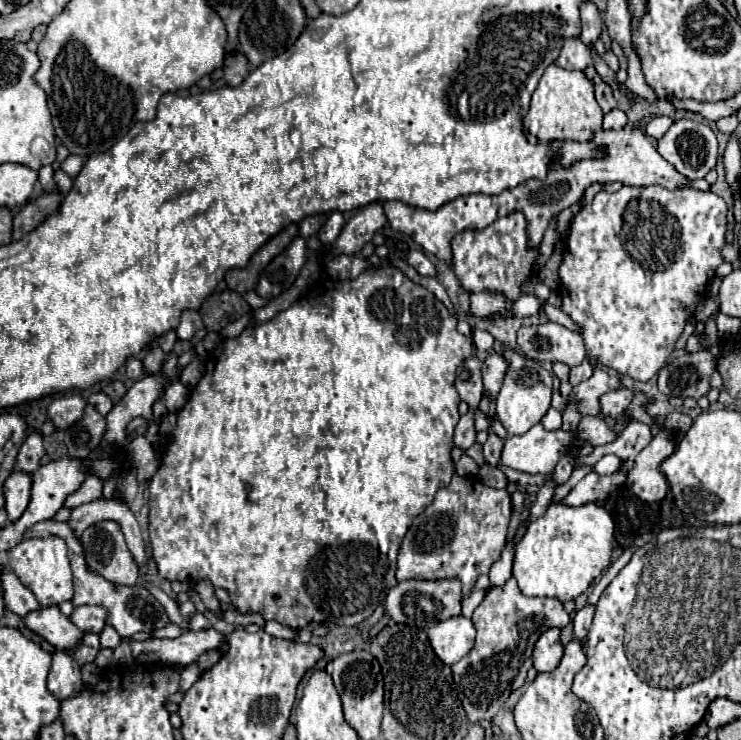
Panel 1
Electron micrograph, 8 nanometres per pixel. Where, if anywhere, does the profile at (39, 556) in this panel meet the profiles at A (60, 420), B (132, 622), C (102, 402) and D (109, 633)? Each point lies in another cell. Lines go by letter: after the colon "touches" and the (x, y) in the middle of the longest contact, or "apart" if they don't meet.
A: apart
B: touches (67, 555)
C: apart
D: apart

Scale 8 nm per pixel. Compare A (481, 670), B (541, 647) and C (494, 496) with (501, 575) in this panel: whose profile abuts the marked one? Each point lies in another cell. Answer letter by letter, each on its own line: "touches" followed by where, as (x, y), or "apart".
A: touches (501, 585)
B: apart
C: touches (497, 559)

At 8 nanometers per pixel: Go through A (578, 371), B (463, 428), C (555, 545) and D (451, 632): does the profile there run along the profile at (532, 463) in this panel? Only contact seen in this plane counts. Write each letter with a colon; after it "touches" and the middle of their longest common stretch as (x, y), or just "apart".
A: apart
B: apart
C: apart
D: apart

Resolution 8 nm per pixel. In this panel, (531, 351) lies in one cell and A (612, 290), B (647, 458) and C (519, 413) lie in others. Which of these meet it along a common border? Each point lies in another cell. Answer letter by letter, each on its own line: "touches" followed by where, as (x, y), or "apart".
A: touches (584, 344)
B: apart
C: touches (531, 358)

